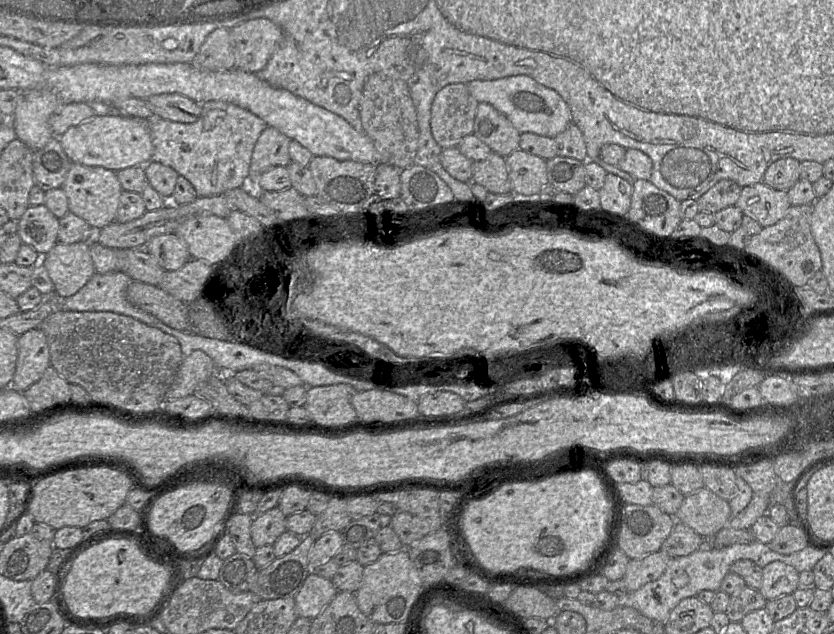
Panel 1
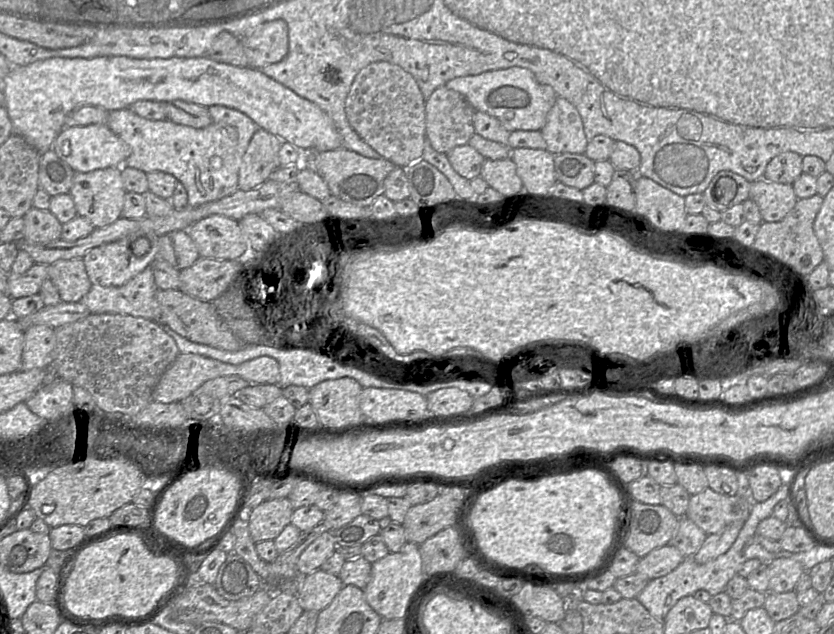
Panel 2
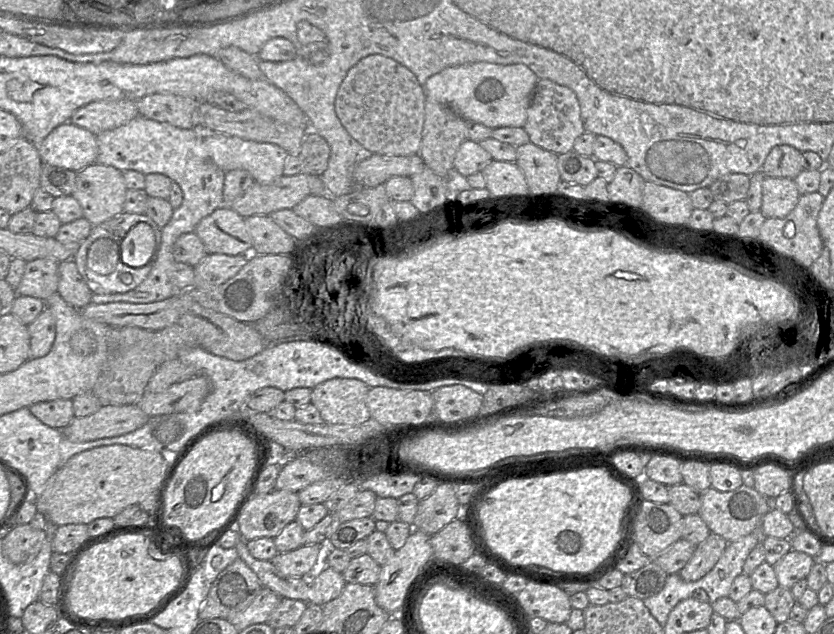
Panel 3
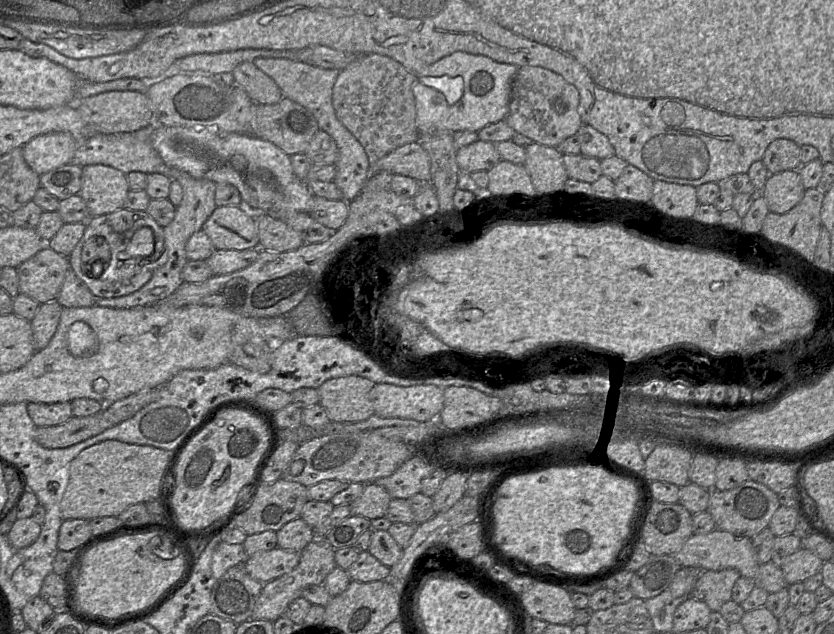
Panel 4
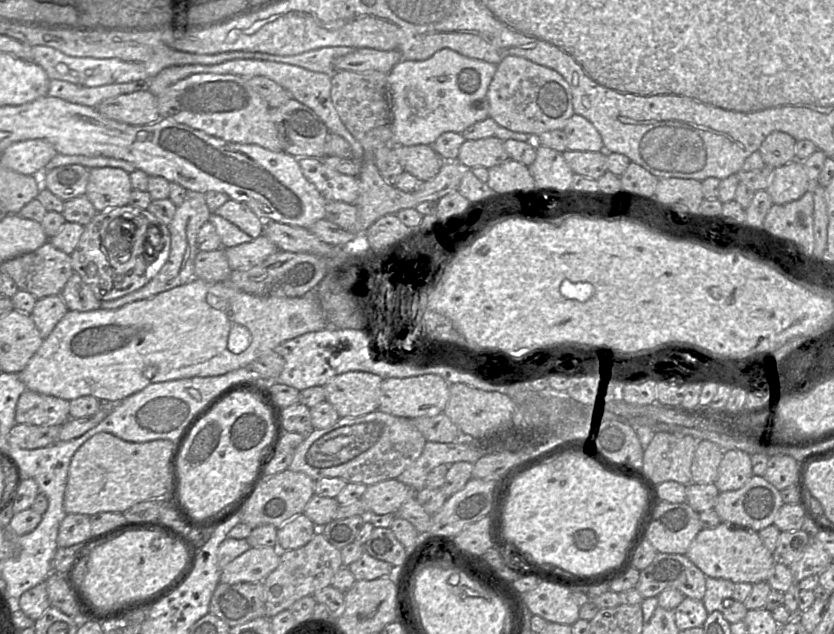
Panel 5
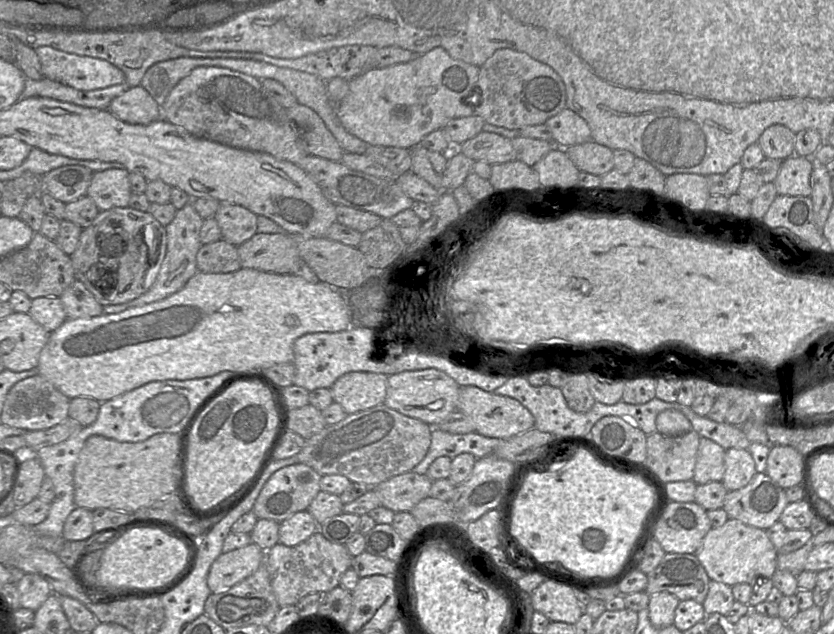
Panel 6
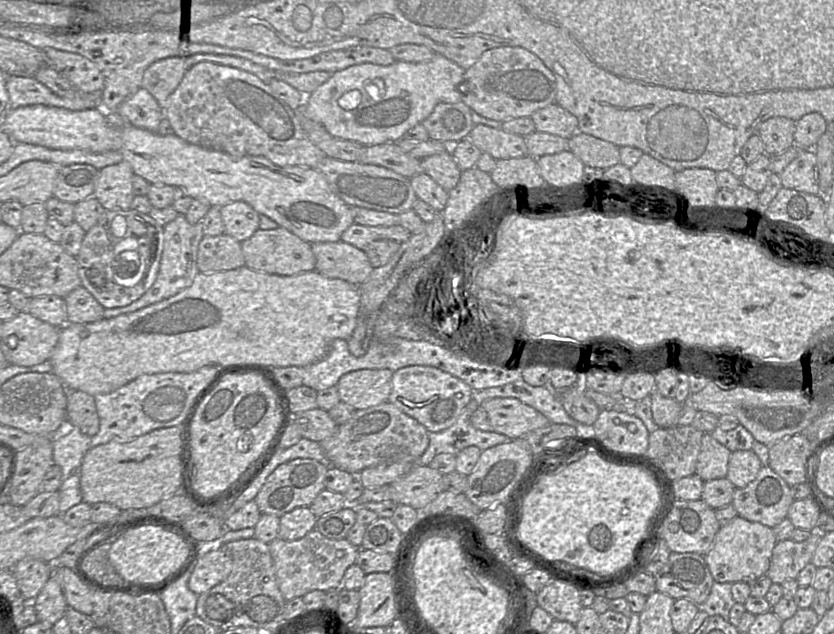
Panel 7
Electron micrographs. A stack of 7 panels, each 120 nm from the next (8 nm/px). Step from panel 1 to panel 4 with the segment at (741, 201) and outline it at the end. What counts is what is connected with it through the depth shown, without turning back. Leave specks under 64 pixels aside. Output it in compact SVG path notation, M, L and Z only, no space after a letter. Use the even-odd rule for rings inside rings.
M790 169L770 174L761 196L766 201L769 212L784 214L803 198L805 188L798 169Z

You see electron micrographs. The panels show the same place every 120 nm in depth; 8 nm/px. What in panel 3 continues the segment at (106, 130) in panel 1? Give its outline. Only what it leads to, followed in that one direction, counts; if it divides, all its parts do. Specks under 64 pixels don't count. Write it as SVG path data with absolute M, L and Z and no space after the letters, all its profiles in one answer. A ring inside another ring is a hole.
M68 121L53 129L38 144L38 151L43 164L78 173L96 163L98 145L94 134Z

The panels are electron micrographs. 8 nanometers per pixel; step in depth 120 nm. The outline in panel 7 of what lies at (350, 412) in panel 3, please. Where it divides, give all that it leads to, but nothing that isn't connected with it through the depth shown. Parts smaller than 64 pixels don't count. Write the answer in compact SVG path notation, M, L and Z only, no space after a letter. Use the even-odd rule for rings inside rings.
M361 369L343 375L337 383L340 400L362 410L389 400L393 372L388 369Z

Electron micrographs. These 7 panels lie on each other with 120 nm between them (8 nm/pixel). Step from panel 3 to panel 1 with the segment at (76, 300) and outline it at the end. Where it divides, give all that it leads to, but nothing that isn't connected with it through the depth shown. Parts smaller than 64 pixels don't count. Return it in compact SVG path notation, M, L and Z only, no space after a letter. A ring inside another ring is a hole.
M91 242L57 243L40 263L47 270L55 294L66 299L77 293L96 273L90 254Z

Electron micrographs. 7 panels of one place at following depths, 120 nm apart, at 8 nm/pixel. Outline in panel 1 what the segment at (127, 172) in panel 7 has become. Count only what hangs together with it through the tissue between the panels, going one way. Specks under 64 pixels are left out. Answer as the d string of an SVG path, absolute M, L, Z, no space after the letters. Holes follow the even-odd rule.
M71 163L61 187L68 198L69 212L85 220L95 231L103 229L116 220L123 191L116 172L103 167Z

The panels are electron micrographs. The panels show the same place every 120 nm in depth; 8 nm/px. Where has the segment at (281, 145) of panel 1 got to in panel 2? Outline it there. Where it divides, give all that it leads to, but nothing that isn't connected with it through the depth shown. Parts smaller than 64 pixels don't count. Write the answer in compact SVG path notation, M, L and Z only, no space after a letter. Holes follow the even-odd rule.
M258 129L247 147L239 169L238 188L242 191L251 190L268 180L274 170L280 167L279 150L282 140L264 129Z

